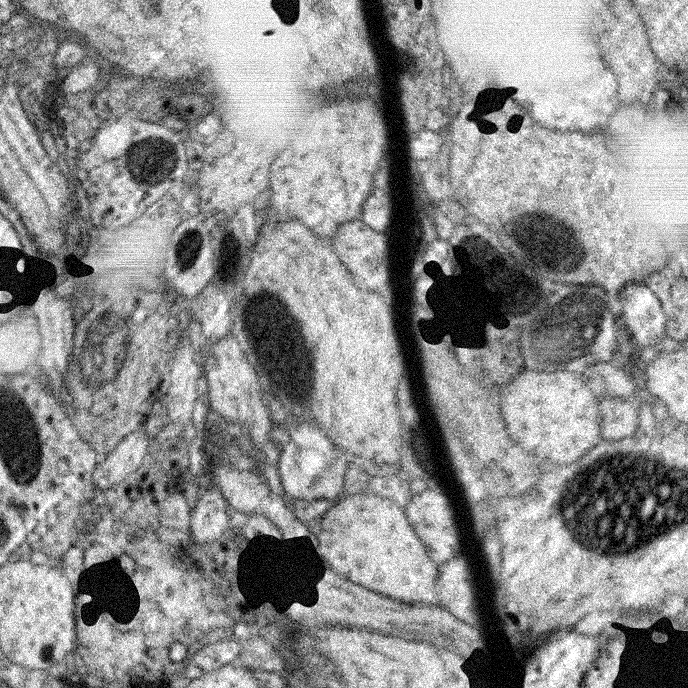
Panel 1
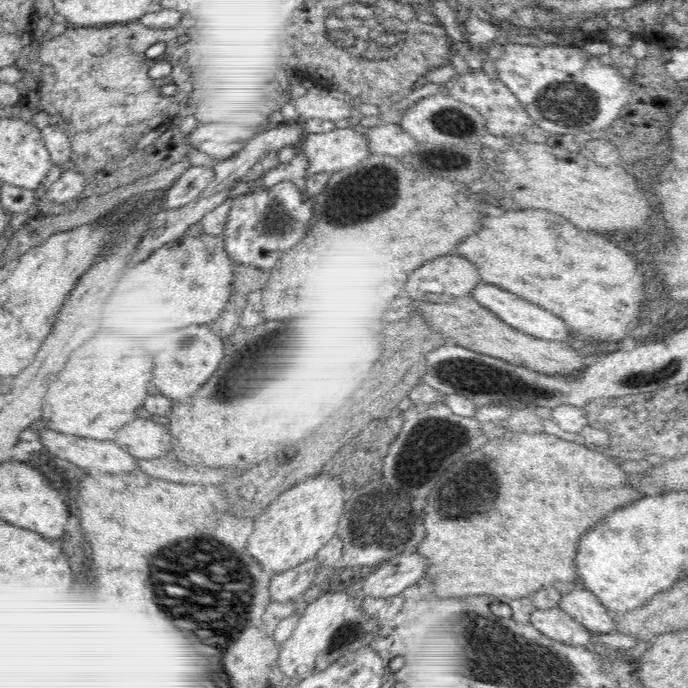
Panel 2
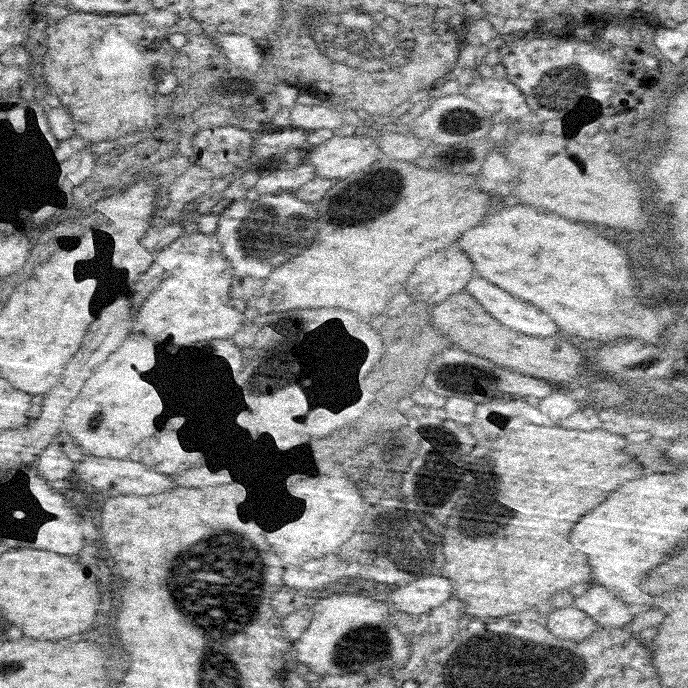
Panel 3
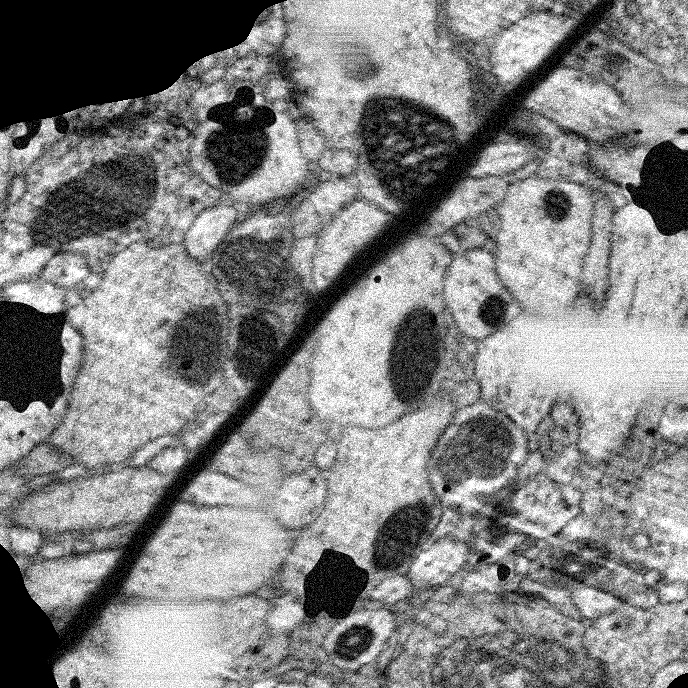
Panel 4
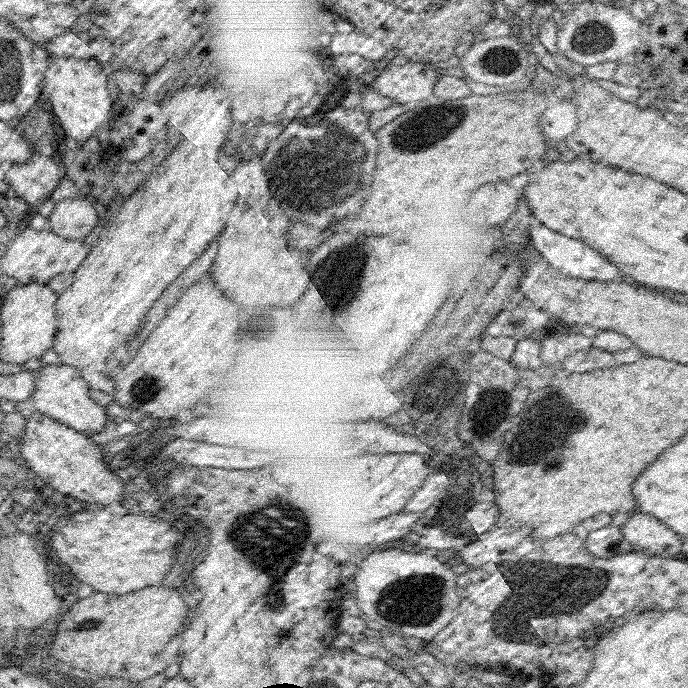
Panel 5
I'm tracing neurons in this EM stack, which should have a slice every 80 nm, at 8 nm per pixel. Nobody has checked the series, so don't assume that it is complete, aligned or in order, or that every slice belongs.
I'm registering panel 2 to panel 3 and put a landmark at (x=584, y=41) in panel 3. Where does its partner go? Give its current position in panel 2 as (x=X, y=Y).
(x=593, y=60)

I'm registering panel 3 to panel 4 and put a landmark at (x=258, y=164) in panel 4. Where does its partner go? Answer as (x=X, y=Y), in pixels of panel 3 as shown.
(x=357, y=629)

